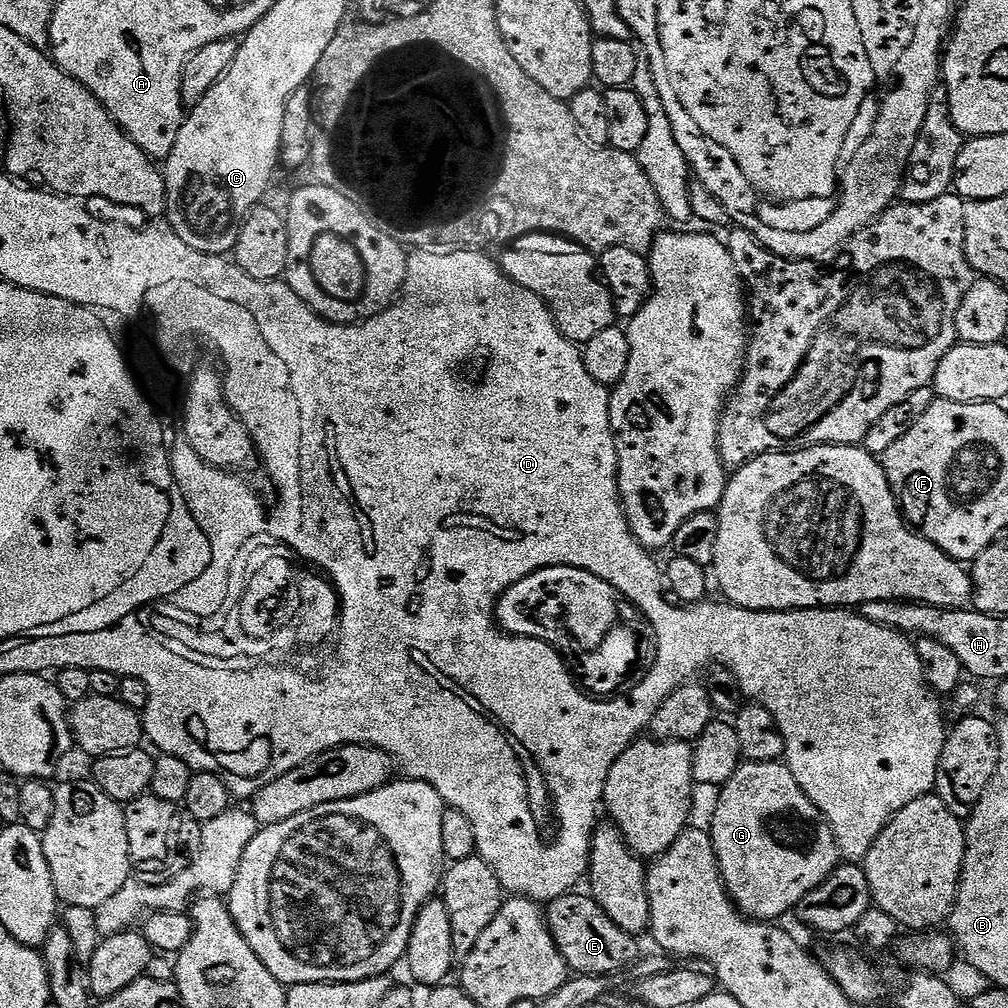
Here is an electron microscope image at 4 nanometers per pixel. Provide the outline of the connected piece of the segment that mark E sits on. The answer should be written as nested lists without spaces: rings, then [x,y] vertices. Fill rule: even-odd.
[[[573,890],[566,896],[559,896],[546,904],[546,923],[562,958],[568,963],[569,969],[577,976],[613,976],[616,972],[631,969],[641,955],[637,937],[622,930],[609,916],[596,905],[591,895],[579,896],[579,891]]]

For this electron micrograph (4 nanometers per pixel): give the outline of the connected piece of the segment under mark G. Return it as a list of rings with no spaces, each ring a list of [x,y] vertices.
[[[741,763],[738,771],[722,785],[719,792],[716,809],[712,812],[710,835],[728,895],[745,917],[756,922],[779,921],[779,916],[787,912],[789,915],[796,904],[802,902],[802,898],[806,898],[806,894],[813,892],[823,880],[827,880],[841,863],[836,836],[814,802],[806,798],[802,786],[794,782],[794,774],[790,774],[787,763]]]

